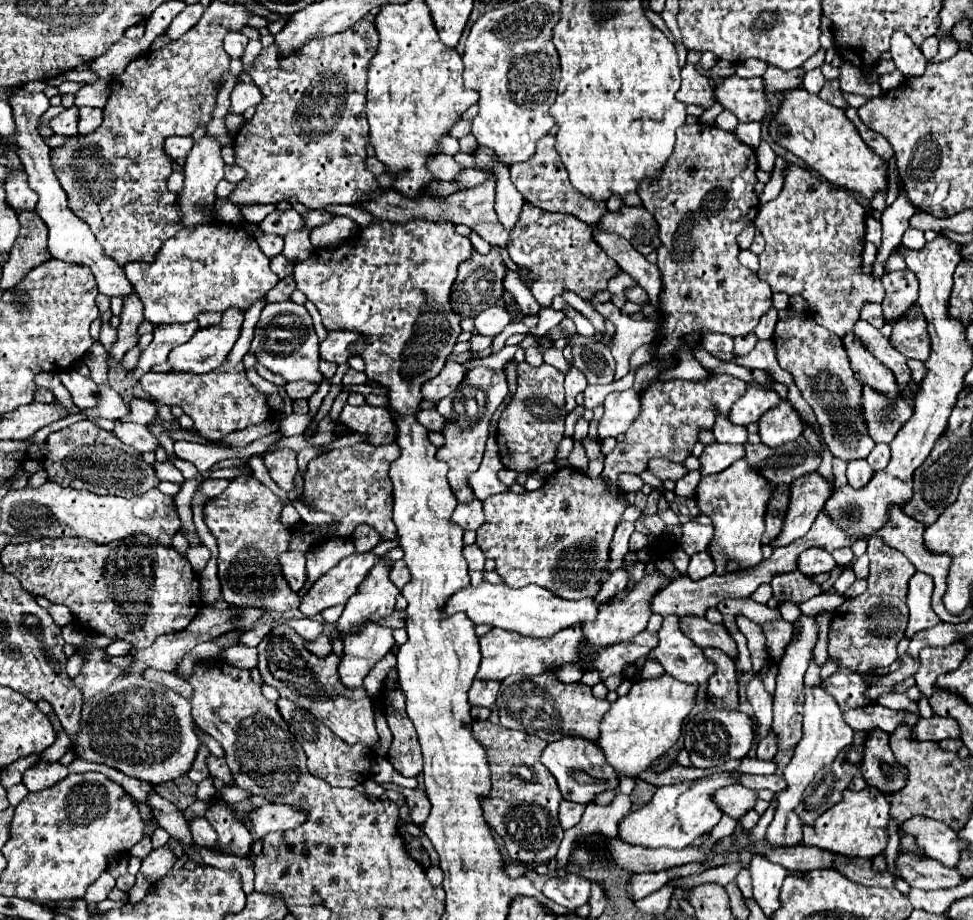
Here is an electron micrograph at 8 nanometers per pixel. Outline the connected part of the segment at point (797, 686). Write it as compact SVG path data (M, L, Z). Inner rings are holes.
M799 616L797 626L801 626L801 638L797 642L791 642L785 650L785 656L779 660L779 674L777 674L777 686L775 686L775 704L773 704L773 732L777 734L779 748L787 750L791 746L797 746L801 740L801 718L803 718L803 674L809 666L809 660L813 656L813 648L819 638L819 622L817 616Z

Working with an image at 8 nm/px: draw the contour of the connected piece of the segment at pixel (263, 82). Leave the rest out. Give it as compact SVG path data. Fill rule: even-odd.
M361 20L345 32L309 40L289 56L283 56L275 44L261 50L249 70L249 76L261 90L263 100L257 104L253 120L245 122L233 144L237 166L247 172L245 180L241 180L229 196L233 204L277 204L295 198L299 204L315 210L329 204L355 204L361 196L379 188L375 176L365 168L365 146L369 144L365 84L369 62L377 50L377 40L379 34L375 26Z

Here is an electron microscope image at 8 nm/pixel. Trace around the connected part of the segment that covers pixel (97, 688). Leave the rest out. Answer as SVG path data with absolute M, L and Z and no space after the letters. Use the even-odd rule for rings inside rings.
M203 606L201 612L197 614L197 618L193 618L193 622L189 622L189 626L185 630L179 630L177 634L165 634L161 638L157 638L157 642L153 642L153 646L149 646L149 650L133 650L131 652L131 666L127 670L117 668L115 664L109 662L109 656L105 652L105 648L85 648L85 628L75 622L75 624L67 624L63 628L63 636L67 644L73 644L75 652L83 658L83 668L81 672L73 678L75 686L83 692L83 710L81 710L81 730L77 734L77 738L73 740L73 752L77 758L89 760L89 762L99 762L105 764L109 768L115 768L127 776L151 782L151 784L161 784L167 780L175 780L183 774L189 772L197 750L199 750L199 738L195 734L195 722L191 718L191 704L187 704L185 698L181 696L153 696L153 682L143 678L143 672L147 668L155 668L155 670L165 670L165 672L175 672L177 666L181 664L181 658L199 642L209 642L213 638L223 636L225 632L229 632L231 624L235 624L235 614L237 610L233 608L225 608L225 610L213 610L209 606Z

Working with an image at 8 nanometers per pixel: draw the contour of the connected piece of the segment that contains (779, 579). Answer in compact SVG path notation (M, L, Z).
M791 572L789 574L791 580L787 580L787 574L777 574L771 582L773 588L773 598L779 600L791 600L795 604L805 602L813 596L819 594L819 584L815 584L813 580L809 580L805 574L801 572Z

